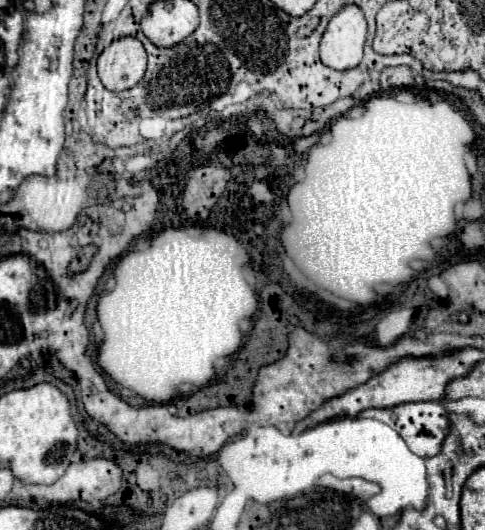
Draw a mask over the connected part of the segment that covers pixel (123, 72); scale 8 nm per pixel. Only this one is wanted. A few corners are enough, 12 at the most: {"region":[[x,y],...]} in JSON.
{"region":[[133,36],[113,40],[99,56],[105,88],[133,88],[147,52]]}

